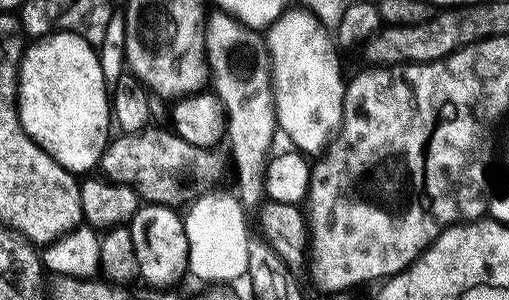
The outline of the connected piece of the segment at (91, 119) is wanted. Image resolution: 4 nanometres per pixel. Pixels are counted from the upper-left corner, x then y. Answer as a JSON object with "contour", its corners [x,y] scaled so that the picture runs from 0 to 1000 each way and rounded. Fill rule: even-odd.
{"contour":[[[104,103],[100,113],[65,130],[61,143],[47,163],[47,190],[39,197],[39,260],[35,270],[35,370],[39,377],[39,413],[51,433],[55,457],[65,467],[79,497],[90,513],[98,513],[98,527],[106,527],[106,540],[114,540],[132,573],[143,580],[173,580],[179,560],[187,563],[194,550],[206,493],[216,477],[216,450],[212,453],[212,423],[222,423],[222,350],[216,343],[216,280],[204,270],[204,227],[196,217],[196,200],[189,190],[191,163],[169,143],[161,127],[153,127],[141,107]]]}

